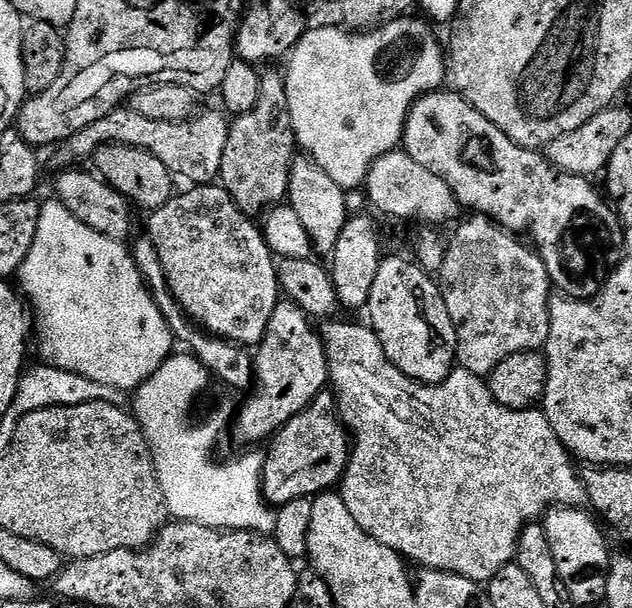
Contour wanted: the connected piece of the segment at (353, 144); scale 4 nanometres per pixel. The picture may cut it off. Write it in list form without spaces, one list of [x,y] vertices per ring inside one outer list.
[[[305,32],[301,38],[296,39],[295,46],[292,47],[287,55],[286,63],[288,62],[288,70],[284,74],[284,87],[286,88],[286,100],[288,101],[288,119],[292,125],[292,133],[294,142],[297,147],[300,146],[309,154],[311,161],[317,167],[320,167],[322,172],[328,174],[338,184],[345,188],[351,186],[358,187],[365,181],[368,175],[369,167],[372,163],[378,160],[384,153],[397,149],[398,143],[401,141],[404,131],[404,124],[407,120],[409,111],[413,106],[424,97],[425,94],[431,91],[439,91],[446,82],[446,58],[434,43],[428,42],[424,46],[424,50],[419,50],[412,43],[412,38],[408,34],[378,34],[380,32],[334,32],[338,34],[328,34],[324,38],[324,43],[320,46],[320,38],[312,32]]]

